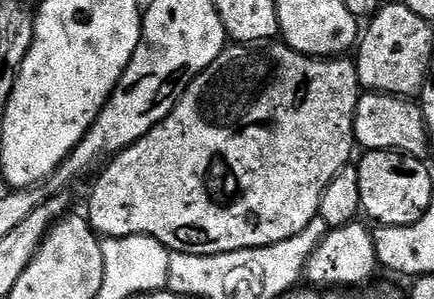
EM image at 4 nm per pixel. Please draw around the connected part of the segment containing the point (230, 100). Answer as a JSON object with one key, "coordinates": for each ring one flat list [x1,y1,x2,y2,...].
{"coordinates":[[278,41,273,45,230,45,227,46,192,82,186,86,178,104,170,110,164,121,157,123,140,141,136,141,125,151,119,151,109,160,106,172,98,179,94,192,90,195,90,228,95,235,107,239,147,235,165,245,173,253,196,253,197,255,219,255,236,250,256,250,258,247,276,245,288,241,301,232,314,217,319,215,320,201,324,189,351,162,350,154,356,151,354,137,354,114,360,98,358,69,350,57,315,57,302,55]]}

